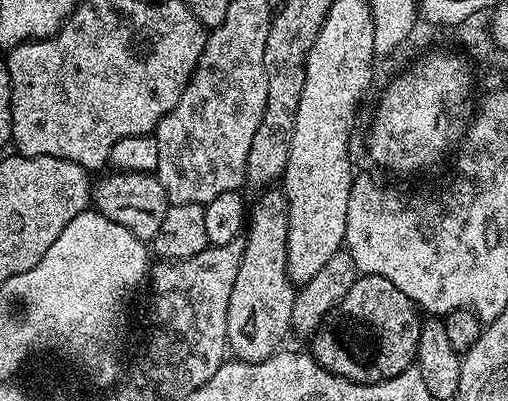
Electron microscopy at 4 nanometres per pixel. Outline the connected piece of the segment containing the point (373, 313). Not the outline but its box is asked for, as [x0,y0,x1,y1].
[308,275,423,384]

